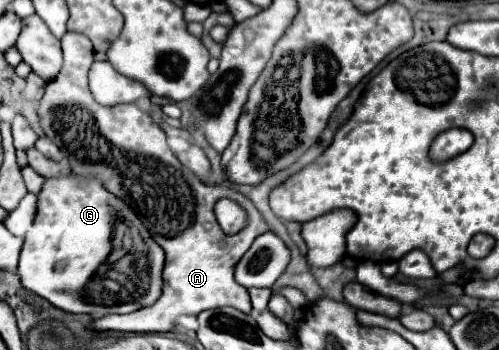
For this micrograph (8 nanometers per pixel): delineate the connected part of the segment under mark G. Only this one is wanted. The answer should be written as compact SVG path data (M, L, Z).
M60 177L46 181L38 195L38 213L20 253L18 275L28 291L50 301L68 313L88 313L94 319L104 315L132 313L152 305L164 287L164 251L150 237L134 211L118 197L112 197L98 181L88 177Z

